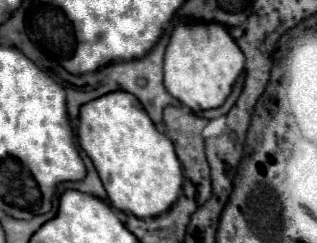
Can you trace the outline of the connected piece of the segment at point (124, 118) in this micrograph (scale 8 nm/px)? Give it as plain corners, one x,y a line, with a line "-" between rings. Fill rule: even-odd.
116,90
86,102
80,108
78,140
94,162
108,200
116,210
148,218
166,212
178,198
182,188
182,166
174,146
156,130
134,94

